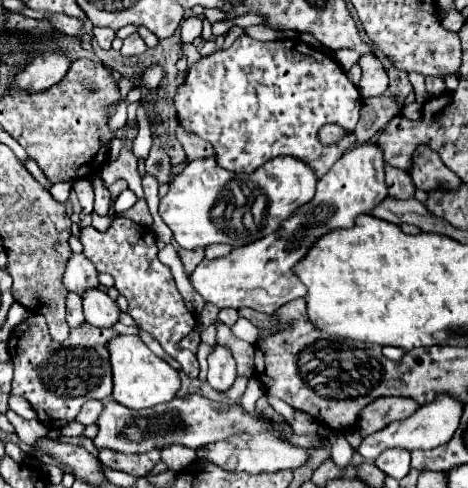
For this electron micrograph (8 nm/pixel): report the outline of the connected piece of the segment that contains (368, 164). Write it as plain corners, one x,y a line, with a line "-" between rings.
361,143
351,147
329,169
329,173
319,179
315,197
299,207
287,221
283,221
279,231
251,245
237,247
227,257
219,257
213,261
203,259
189,277
193,289
203,297
205,303
213,303
219,309
251,307
261,313
273,313
281,305
303,297
307,289
293,275
291,267
309,251
317,237
337,227
353,227
357,215
369,213
387,195
383,175
385,159
377,143

